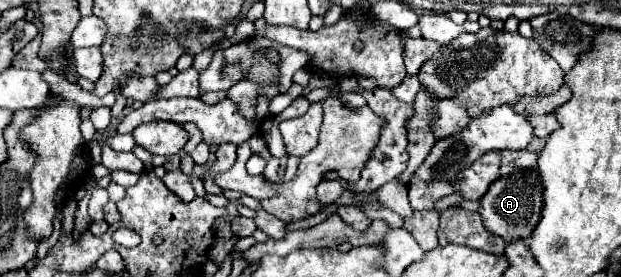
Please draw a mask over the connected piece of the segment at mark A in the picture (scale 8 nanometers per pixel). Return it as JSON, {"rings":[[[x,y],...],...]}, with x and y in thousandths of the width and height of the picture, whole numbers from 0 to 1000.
{"rings":[[[866,617],[857,625],[824,625],[824,639],[805,639],[789,668],[786,697],[773,718],[773,776],[779,819],[792,841],[821,870],[824,856],[853,856],[863,798],[870,783],[870,653]]]}

